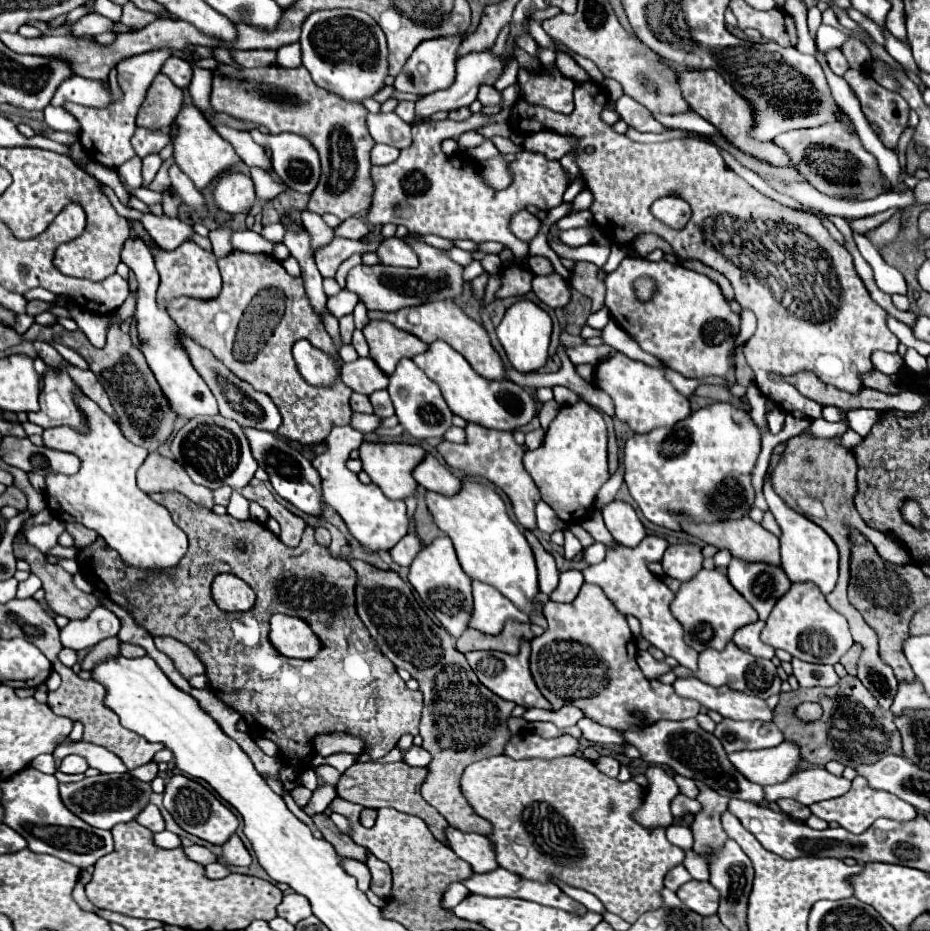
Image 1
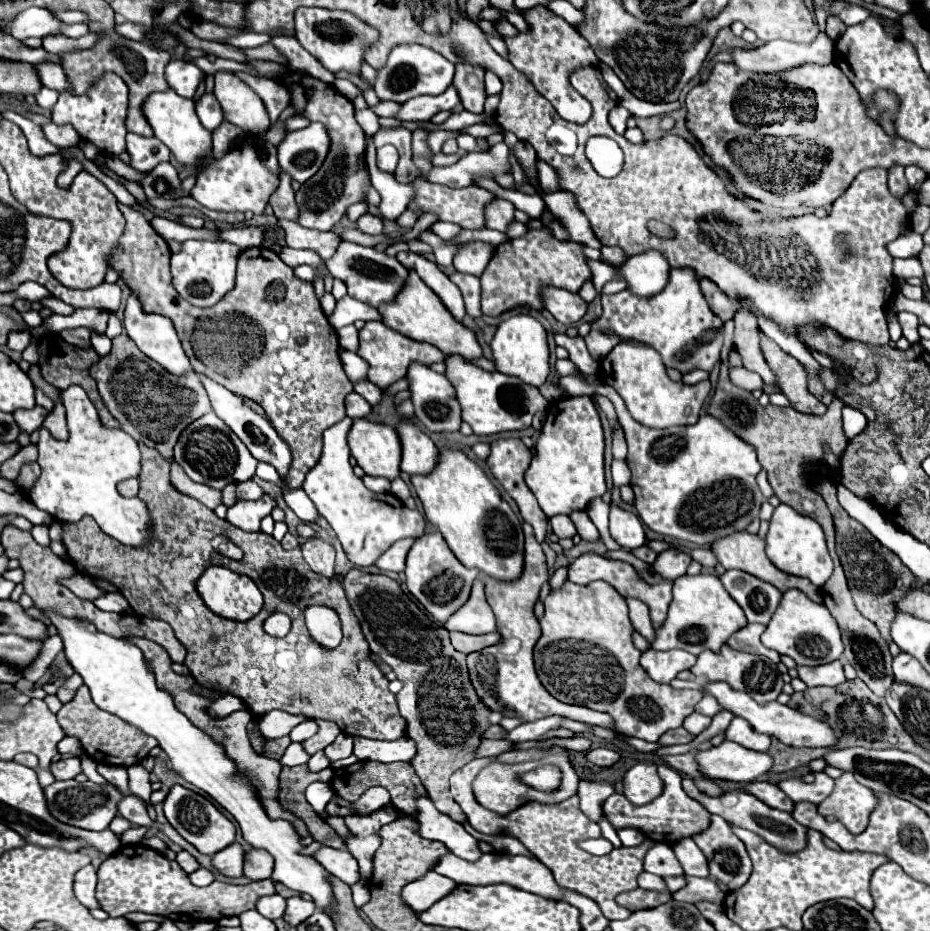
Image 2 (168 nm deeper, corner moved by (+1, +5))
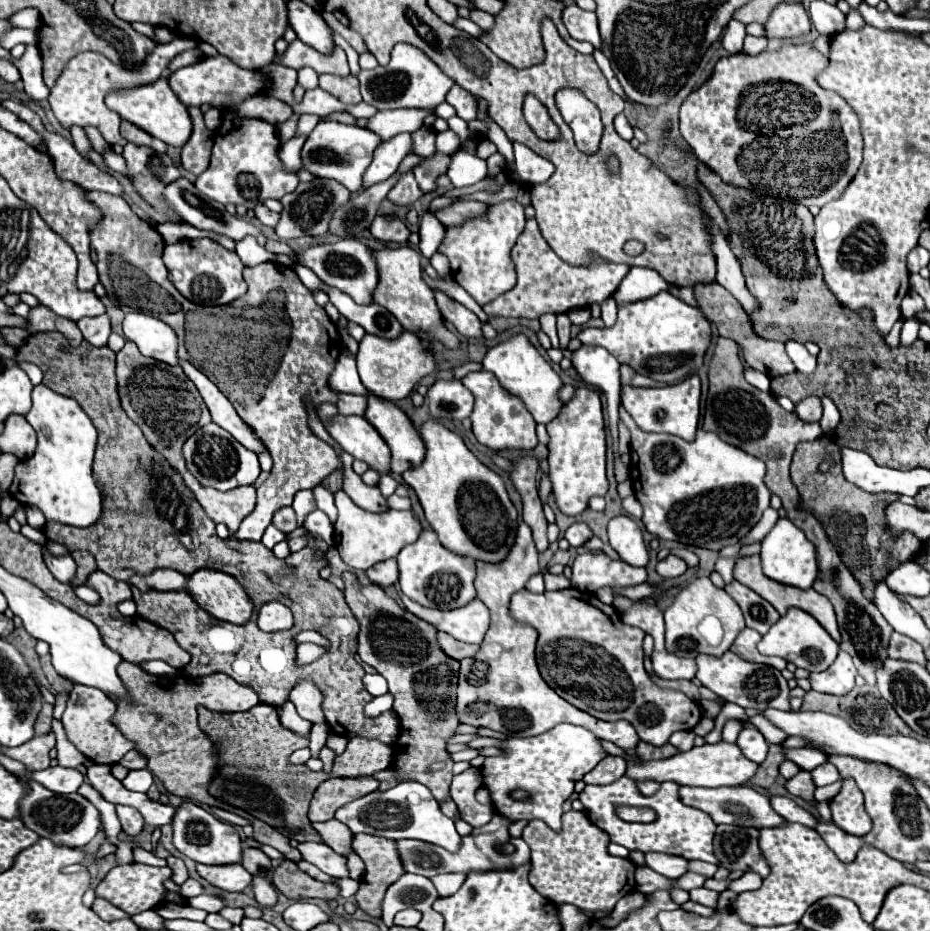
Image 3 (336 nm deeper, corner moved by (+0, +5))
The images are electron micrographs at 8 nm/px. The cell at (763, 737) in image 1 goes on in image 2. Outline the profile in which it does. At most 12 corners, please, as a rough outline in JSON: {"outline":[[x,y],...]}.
{"outline":[[734,717],[726,739],[752,751],[768,751],[770,737]]}

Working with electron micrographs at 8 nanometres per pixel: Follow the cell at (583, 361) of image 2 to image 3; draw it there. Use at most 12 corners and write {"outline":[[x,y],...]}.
{"outline":[[711,431],[631,433],[661,539],[719,551],[769,507],[765,463]]}

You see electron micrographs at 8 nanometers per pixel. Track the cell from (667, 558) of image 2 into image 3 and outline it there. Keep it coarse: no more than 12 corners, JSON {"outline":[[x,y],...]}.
{"outline":[[675,555],[657,563],[663,579],[683,575],[687,563]]}

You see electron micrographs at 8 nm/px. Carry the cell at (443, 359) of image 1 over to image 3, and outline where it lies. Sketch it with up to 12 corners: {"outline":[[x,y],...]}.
{"outline":[[467,373],[473,435],[493,451],[533,449],[535,421],[495,375]]}

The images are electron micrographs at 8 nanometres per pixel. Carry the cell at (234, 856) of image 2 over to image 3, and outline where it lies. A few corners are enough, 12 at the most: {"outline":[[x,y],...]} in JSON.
{"outline":[[241,863],[197,865],[203,879],[223,891],[243,891],[251,875]]}

